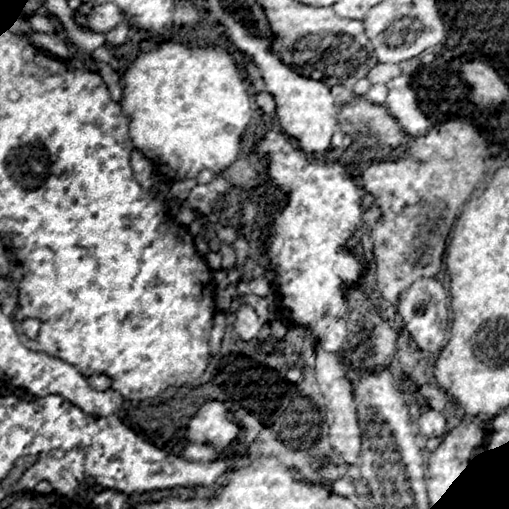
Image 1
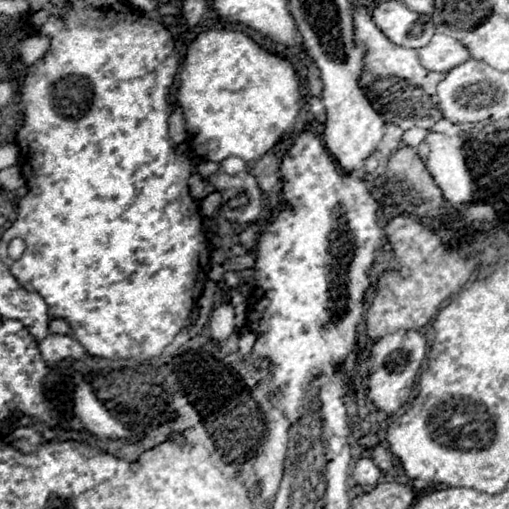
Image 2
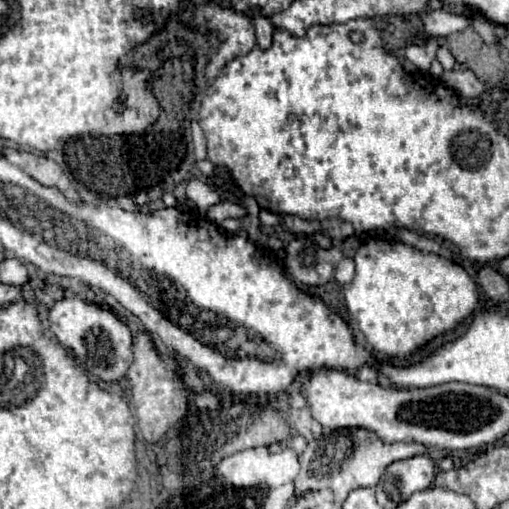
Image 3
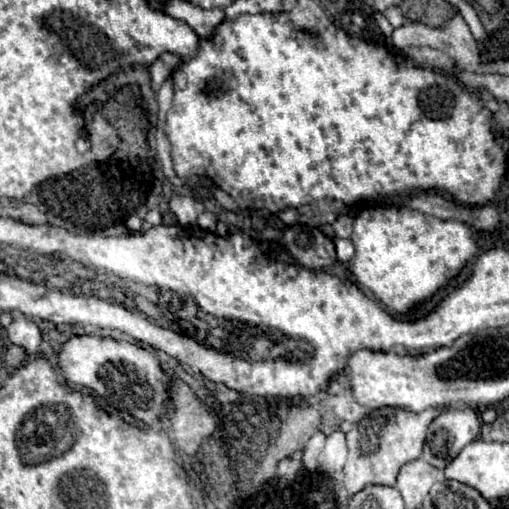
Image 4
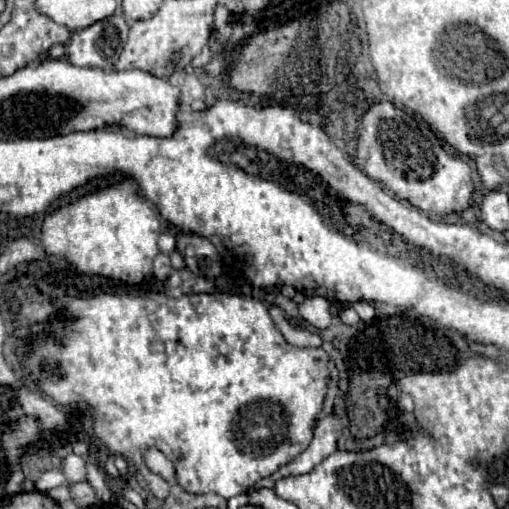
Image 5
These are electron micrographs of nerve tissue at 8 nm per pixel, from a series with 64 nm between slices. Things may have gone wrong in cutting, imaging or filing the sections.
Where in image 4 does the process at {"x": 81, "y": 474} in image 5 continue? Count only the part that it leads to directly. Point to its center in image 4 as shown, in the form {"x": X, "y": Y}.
{"x": 392, "y": 14}

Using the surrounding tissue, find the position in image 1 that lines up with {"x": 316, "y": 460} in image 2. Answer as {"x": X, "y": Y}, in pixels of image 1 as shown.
{"x": 383, "y": 426}

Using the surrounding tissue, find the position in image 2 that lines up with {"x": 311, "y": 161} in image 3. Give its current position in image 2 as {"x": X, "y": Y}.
{"x": 146, "y": 240}

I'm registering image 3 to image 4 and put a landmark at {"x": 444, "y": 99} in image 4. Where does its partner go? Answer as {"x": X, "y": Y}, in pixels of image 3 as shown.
{"x": 475, "y": 147}

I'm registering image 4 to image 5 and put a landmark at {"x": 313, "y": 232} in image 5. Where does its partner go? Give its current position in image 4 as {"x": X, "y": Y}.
{"x": 201, "y": 288}

